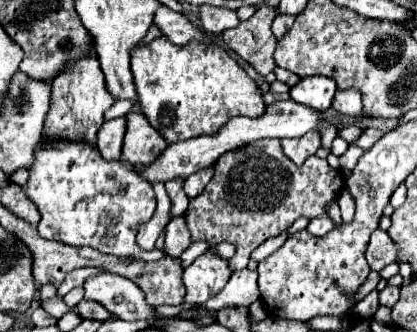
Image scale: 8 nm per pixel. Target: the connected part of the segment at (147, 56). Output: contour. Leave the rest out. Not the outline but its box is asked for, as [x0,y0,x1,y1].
[132,37,266,143]

